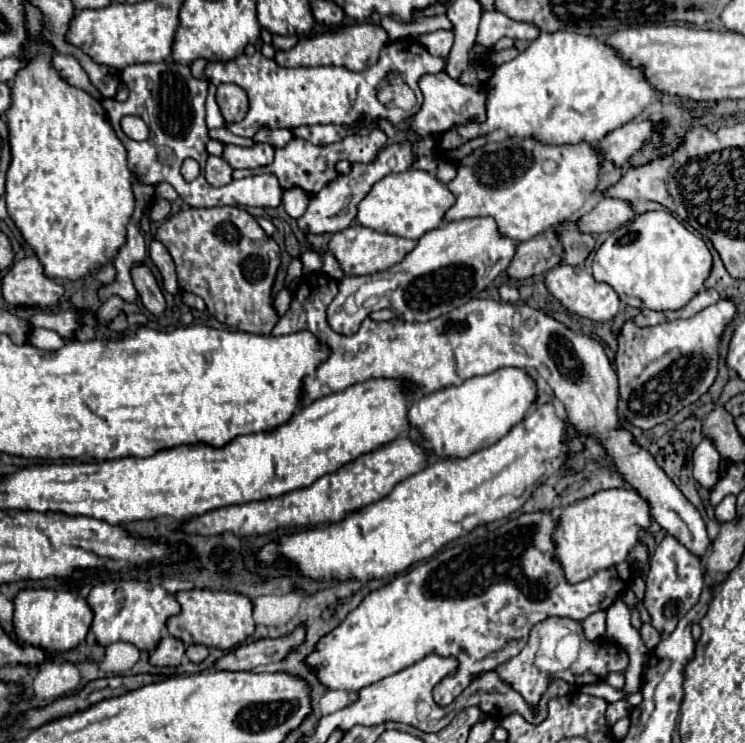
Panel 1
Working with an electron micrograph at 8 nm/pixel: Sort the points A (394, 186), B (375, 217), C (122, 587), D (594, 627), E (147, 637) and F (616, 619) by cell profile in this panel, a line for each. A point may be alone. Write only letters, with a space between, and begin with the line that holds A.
A B
C E
D
F

